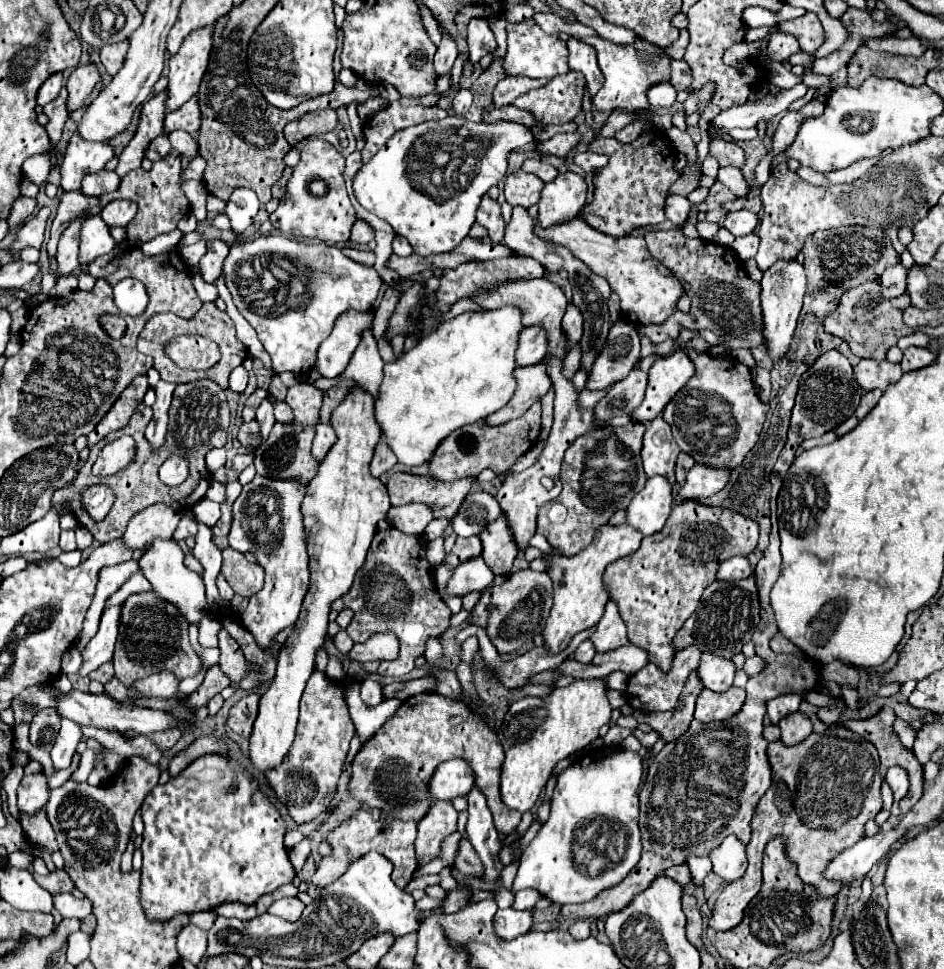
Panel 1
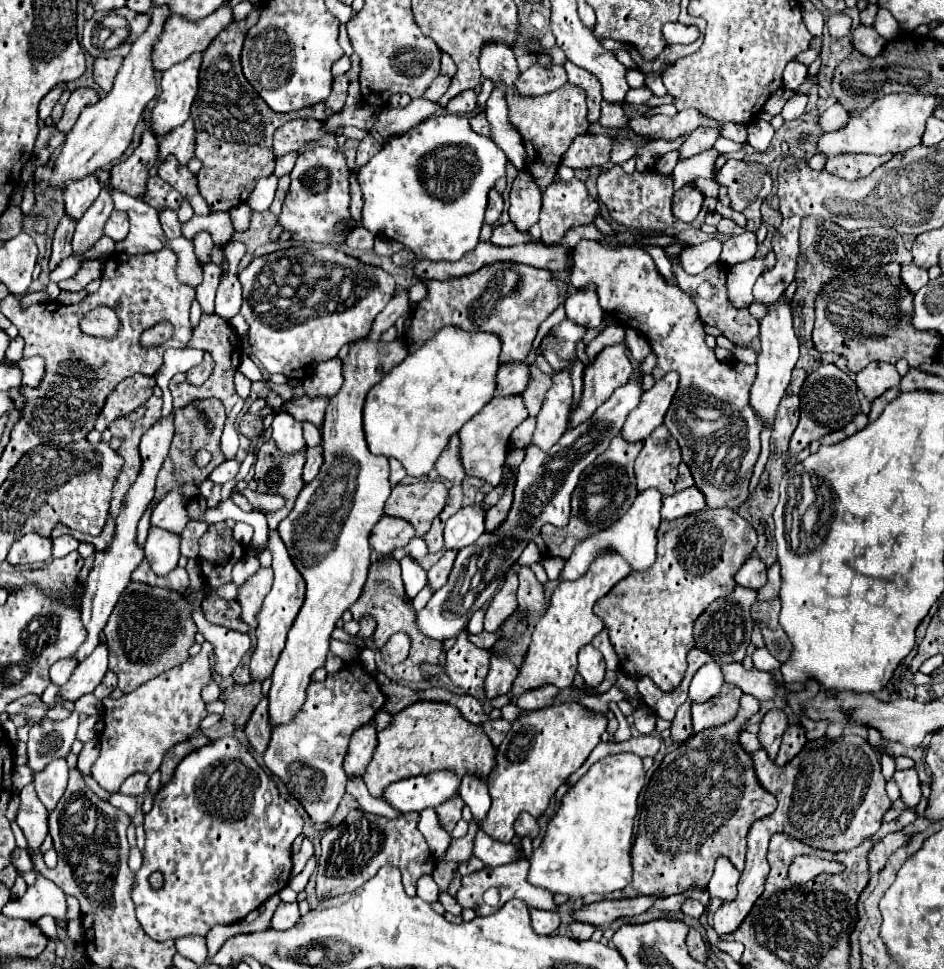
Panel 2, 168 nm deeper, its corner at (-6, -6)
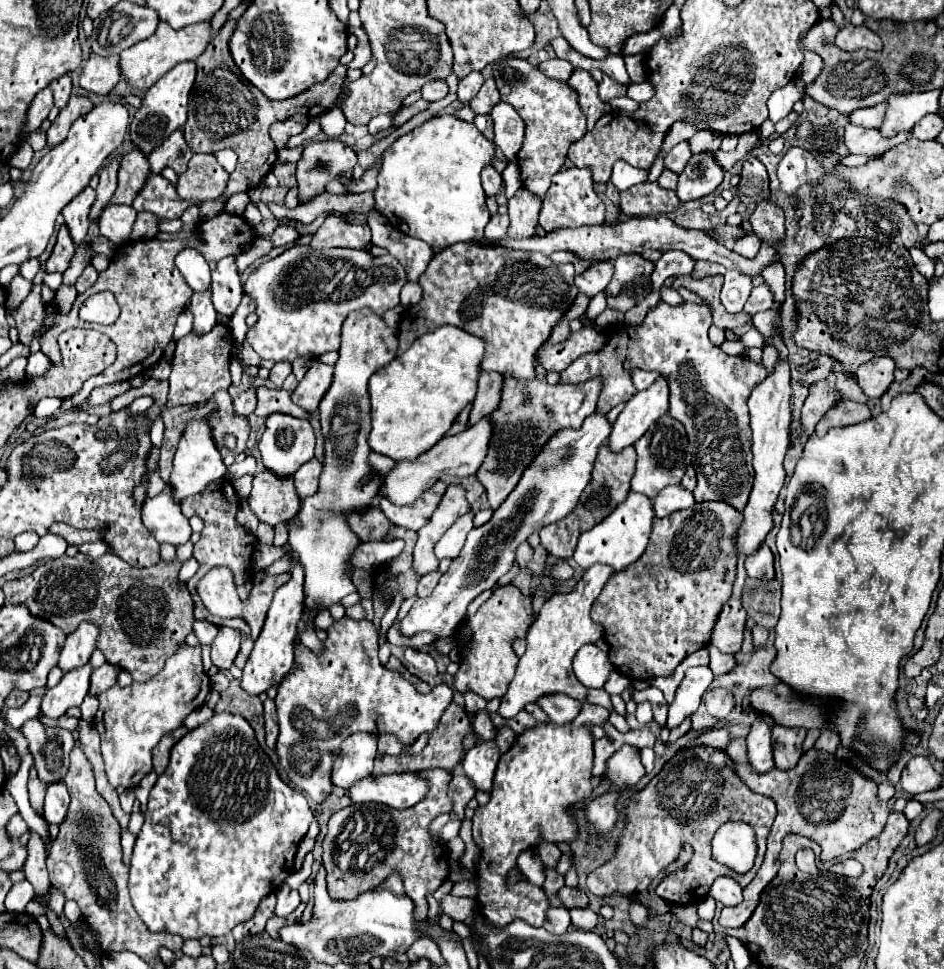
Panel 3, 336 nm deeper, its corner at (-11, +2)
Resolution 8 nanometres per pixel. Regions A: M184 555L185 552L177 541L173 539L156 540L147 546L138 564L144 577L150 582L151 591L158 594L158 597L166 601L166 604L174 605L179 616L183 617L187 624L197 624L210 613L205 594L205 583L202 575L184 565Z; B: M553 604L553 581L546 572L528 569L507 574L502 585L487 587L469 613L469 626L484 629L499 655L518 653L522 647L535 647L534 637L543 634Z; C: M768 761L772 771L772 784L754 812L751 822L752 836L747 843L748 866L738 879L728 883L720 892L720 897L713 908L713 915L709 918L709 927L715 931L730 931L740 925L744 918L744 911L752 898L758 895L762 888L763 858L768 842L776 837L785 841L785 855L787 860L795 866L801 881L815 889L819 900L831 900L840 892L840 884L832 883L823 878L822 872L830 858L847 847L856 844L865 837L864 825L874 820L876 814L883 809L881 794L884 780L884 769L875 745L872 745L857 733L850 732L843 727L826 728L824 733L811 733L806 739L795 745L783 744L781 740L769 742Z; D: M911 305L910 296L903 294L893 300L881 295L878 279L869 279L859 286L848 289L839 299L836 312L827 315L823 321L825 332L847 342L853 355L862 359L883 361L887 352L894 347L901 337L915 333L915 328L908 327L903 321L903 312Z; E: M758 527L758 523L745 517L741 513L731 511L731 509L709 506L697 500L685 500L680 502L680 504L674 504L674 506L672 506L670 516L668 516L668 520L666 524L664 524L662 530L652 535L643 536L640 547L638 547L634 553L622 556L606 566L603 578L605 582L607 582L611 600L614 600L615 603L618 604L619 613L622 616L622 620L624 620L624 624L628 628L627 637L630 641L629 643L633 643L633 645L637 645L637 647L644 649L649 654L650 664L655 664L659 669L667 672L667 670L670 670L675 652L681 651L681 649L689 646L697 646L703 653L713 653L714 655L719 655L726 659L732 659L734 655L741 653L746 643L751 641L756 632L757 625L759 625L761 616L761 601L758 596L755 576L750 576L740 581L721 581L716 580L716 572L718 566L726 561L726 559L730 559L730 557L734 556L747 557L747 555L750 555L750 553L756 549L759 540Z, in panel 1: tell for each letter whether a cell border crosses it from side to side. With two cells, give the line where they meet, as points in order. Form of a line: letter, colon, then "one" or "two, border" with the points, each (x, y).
A: one
B: one
C: one
D: one
E: two, border (715, 580), (705, 588), (697, 606), (673, 636), (672, 646), (675, 651)

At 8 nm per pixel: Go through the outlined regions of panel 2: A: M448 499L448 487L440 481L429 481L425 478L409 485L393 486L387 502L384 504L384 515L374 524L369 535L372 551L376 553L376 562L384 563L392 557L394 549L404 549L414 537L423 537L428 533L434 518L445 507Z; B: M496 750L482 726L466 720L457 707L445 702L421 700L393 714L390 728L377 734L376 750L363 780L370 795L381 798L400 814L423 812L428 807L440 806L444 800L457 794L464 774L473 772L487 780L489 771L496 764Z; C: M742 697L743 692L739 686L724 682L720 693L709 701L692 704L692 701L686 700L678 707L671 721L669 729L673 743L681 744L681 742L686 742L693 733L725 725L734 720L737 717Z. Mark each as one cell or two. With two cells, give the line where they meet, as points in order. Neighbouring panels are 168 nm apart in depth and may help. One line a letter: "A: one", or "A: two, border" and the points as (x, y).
A: two, border (384, 514), (402, 518), (412, 527), (415, 536)
B: two, border (460, 776), (447, 769), (442, 769), (400, 778), (389, 782), (380, 791), (381, 797)
C: two, border (692, 704), (689, 710), (693, 732)

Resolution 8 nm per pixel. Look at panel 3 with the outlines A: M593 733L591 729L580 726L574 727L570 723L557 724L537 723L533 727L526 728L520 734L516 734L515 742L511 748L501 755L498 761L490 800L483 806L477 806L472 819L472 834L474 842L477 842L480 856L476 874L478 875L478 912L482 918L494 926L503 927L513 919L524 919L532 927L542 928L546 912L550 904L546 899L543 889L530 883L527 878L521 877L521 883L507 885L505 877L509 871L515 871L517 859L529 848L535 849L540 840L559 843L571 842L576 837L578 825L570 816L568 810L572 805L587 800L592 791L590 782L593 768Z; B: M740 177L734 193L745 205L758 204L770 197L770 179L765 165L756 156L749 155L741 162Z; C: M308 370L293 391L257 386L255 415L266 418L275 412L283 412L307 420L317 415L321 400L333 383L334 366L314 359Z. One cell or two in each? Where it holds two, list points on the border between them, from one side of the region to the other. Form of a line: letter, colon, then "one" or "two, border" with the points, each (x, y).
A: one
B: one
C: two, border (292, 391), (292, 400), (312, 415)

